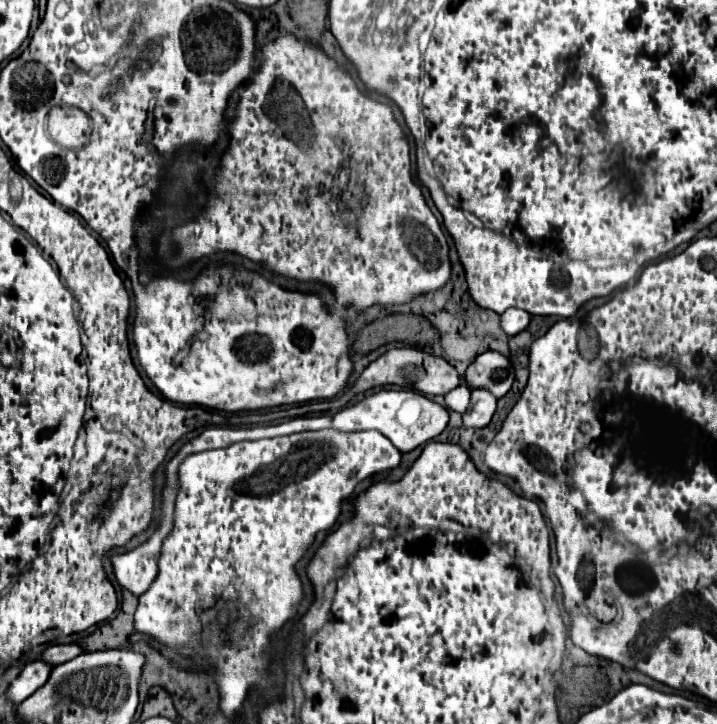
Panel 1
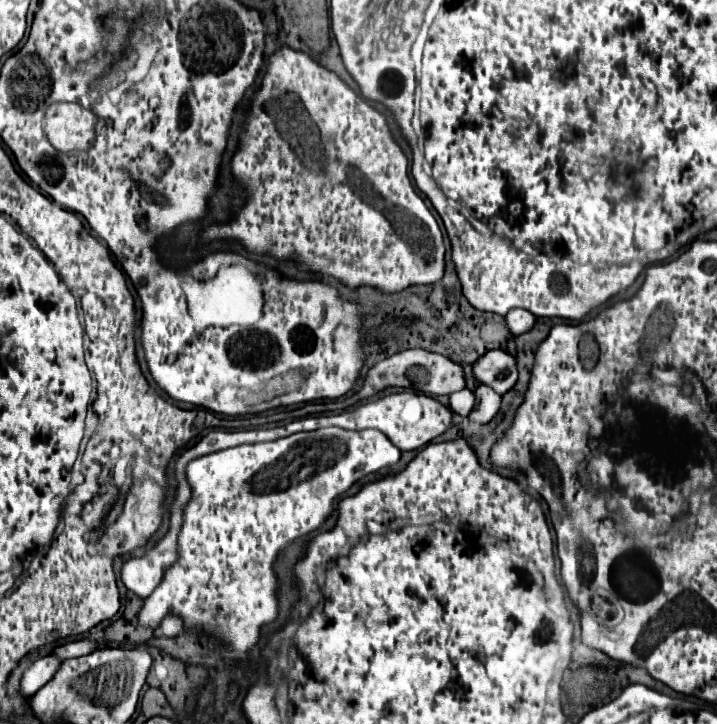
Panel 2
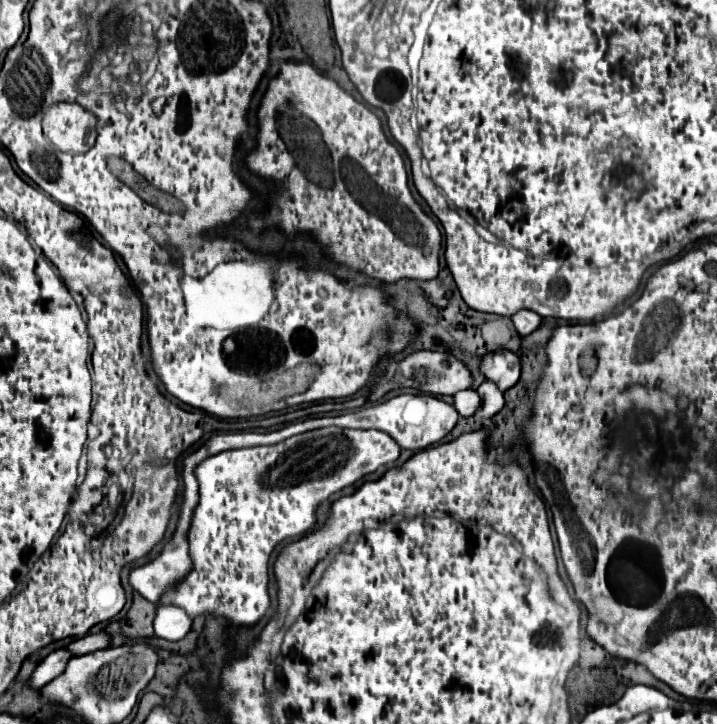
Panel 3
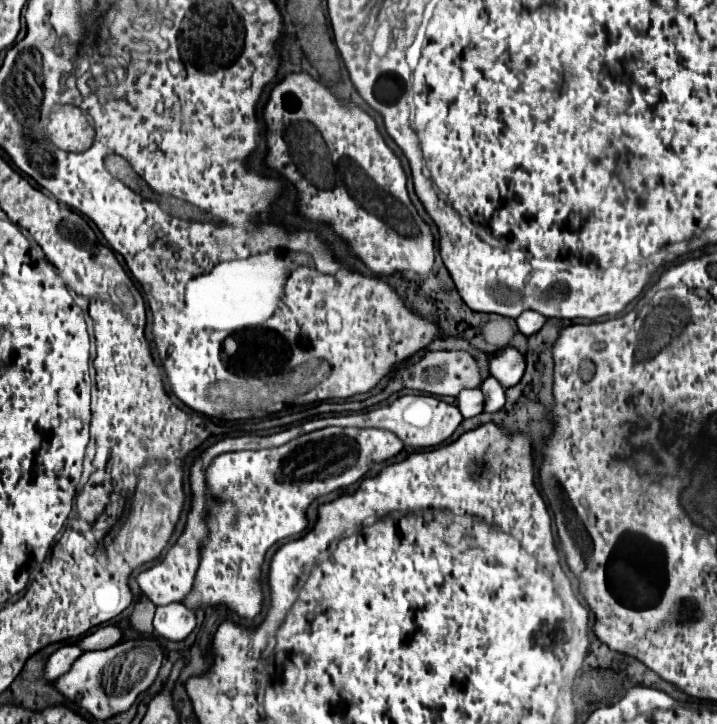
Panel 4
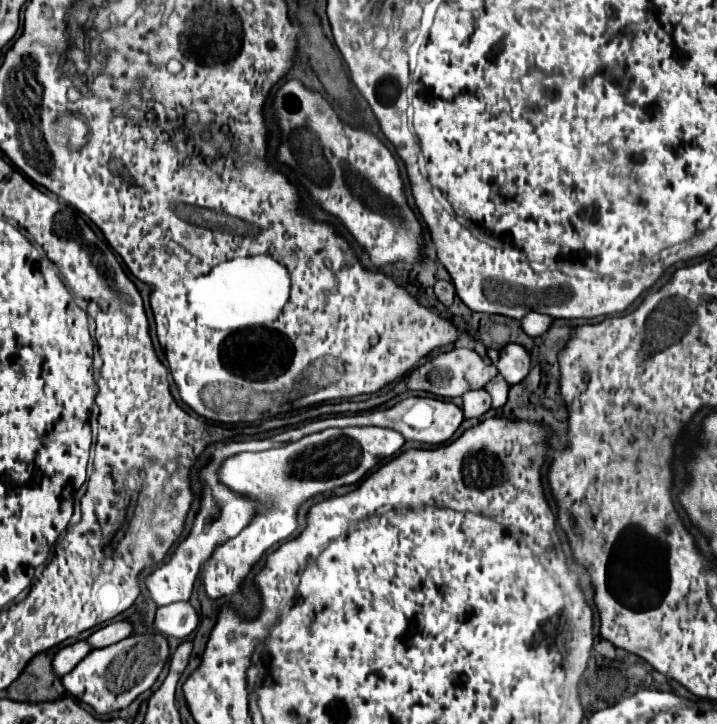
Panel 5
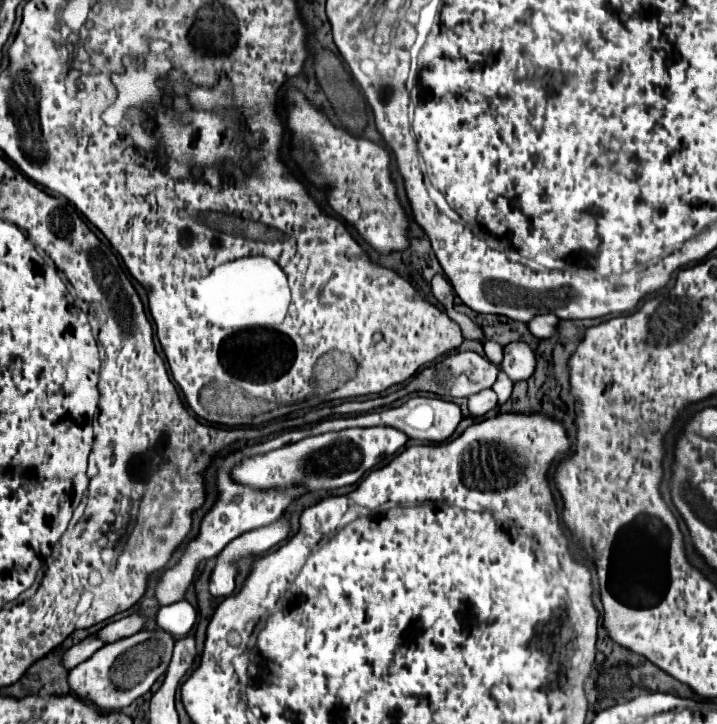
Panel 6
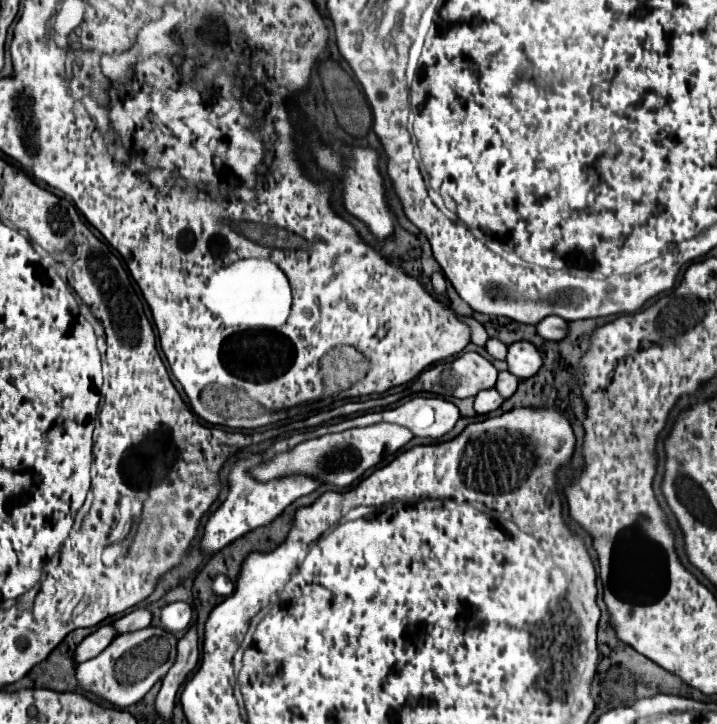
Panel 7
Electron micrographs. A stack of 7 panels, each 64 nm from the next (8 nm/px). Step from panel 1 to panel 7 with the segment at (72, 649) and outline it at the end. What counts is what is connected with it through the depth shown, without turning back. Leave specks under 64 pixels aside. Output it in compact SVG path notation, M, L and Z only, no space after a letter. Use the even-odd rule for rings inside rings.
M138 608L138 610L132 610L132 612L124 614L120 620L116 620L114 628L118 630L118 634L134 632L134 630L150 626L150 620L152 620L152 612L146 610L146 608Z

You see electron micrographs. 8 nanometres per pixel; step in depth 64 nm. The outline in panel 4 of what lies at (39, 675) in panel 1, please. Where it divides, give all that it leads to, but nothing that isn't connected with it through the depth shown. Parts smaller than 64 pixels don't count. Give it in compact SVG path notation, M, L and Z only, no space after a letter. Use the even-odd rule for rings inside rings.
M70 644L70 646L62 646L58 648L46 662L46 668L44 668L44 678L48 682L54 682L58 680L62 674L66 674L70 670L70 666L84 654L82 648L78 648L76 644Z

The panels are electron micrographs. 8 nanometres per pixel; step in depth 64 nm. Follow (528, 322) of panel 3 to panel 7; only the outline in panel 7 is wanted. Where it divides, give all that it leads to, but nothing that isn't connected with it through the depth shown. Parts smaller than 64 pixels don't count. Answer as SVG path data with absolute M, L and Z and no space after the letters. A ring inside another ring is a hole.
M548 316L540 324L536 324L536 330L544 340L560 342L568 336L568 322L564 322L560 316Z

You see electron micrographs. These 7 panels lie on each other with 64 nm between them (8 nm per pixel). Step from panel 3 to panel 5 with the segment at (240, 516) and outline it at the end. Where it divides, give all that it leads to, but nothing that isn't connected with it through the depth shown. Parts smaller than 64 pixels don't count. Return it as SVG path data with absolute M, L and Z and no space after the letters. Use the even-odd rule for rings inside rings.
M330 428L290 442L280 448L264 452L244 452L228 458L220 470L220 482L234 492L258 498L266 508L254 518L254 522L240 532L240 538L232 538L216 548L216 554L202 566L200 580L210 598L232 596L250 568L262 558L272 544L286 540L296 528L298 506L320 494L334 490L336 486L356 484L366 472L378 466L382 460L394 456L404 446L404 436L390 428Z

